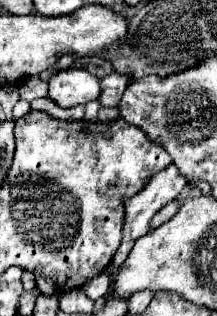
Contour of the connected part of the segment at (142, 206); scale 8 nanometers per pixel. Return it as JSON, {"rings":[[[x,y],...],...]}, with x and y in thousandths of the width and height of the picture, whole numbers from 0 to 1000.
{"rings":[[[788,519],[760,538],[724,544],[687,570],[687,582],[631,620],[613,620],[594,633],[585,665],[576,665],[567,759],[558,759],[548,791],[521,810],[512,880],[521,880],[521,861],[539,861],[539,848],[576,829],[576,816],[604,797],[622,759],[641,747],[659,747],[668,734],[687,734],[687,703],[696,703],[705,677],[733,658],[751,658],[770,639],[806,633],[853,582],[862,582],[853,557],[834,557],[834,544],[816,544],[816,532]]]}

